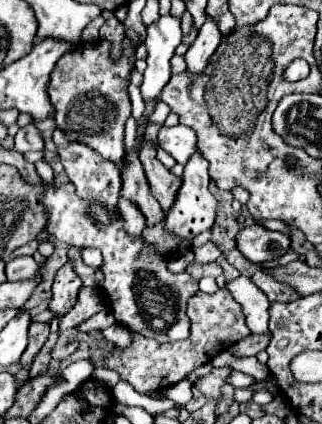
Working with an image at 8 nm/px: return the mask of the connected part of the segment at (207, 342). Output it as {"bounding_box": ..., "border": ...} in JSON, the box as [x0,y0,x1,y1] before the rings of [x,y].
{"bounding_box":[103,288,249,394],"border":[[[221,288],[215,294],[197,292],[193,298],[189,298],[186,314],[191,322],[191,336],[187,340],[161,344],[153,338],[145,338],[143,334],[131,332],[131,344],[123,350],[113,346],[109,352],[105,352],[103,366],[115,370],[121,376],[121,380],[129,382],[139,394],[151,394],[157,390],[165,390],[181,380],[187,380],[195,366],[203,366],[225,348],[249,336],[249,328],[245,324],[241,306],[233,300],[227,288]]]}

